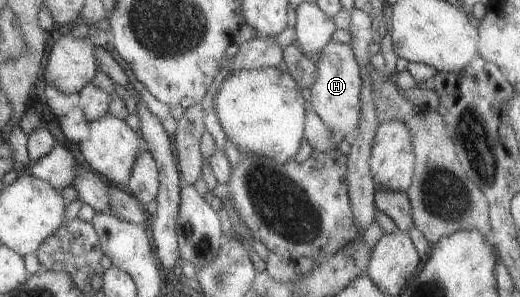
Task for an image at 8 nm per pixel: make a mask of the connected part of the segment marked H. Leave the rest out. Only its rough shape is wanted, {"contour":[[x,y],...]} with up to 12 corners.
{"contour":[[330,39],[313,60],[311,109],[350,139],[363,81],[348,44]]}

